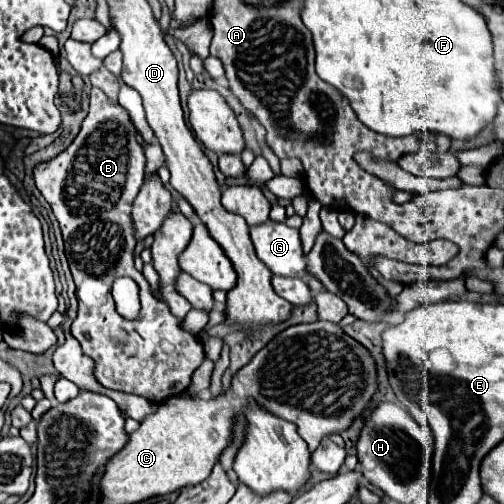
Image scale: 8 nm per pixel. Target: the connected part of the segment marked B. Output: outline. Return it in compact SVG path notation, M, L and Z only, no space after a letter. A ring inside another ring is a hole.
M92 94L92 104L78 136L56 158L38 164L34 168L34 180L40 194L52 206L52 212L62 228L66 258L70 262L70 270L76 282L76 296L80 302L78 316L72 322L72 334L80 342L84 354L88 354L94 360L94 378L104 388L126 394L138 394L152 402L162 402L170 396L184 392L190 386L194 370L204 360L204 350L200 338L178 326L178 318L172 316L172 312L162 300L156 300L152 296L148 282L134 268L132 252L136 240L132 238L132 224L128 220L128 212L132 210L132 202L138 196L140 186L144 184L144 166L144 148L136 140L136 128L128 112L116 102L112 102L108 96ZM118 276L130 276L140 286L142 316L136 322L128 322L120 314L116 314L110 288Z

